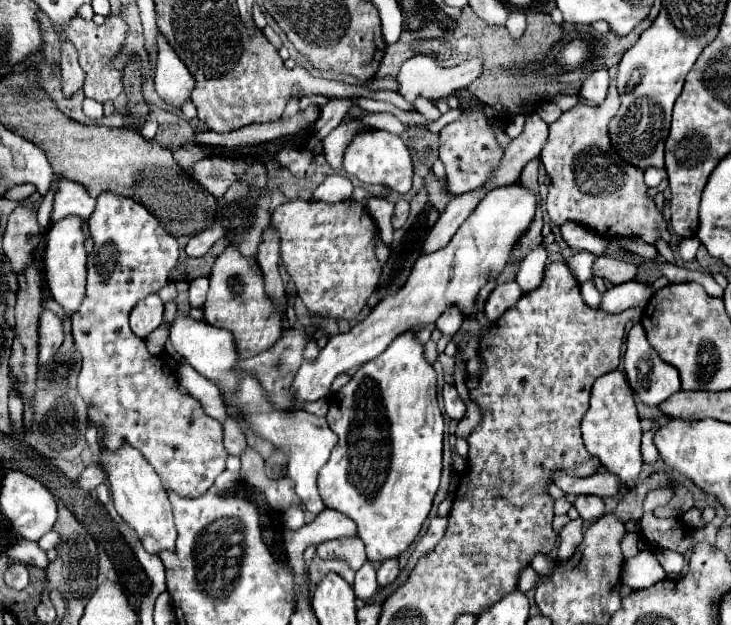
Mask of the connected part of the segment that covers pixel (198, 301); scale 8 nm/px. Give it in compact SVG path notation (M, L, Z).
M194 279L190 283L190 305L192 307L202 307L206 301L206 293L208 293L208 279Z

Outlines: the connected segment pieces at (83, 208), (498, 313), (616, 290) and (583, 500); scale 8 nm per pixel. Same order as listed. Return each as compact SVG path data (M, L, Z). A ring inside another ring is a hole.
M60 179L50 219L60 221L70 215L88 219L92 215L94 207L96 207L96 199L90 197L90 193L86 193L84 185L76 185L74 181Z
M510 281L510 283L502 283L502 285L496 285L496 289L492 291L492 295L488 297L486 301L486 307L484 307L484 315L488 317L488 321L498 321L506 309L510 309L512 305L516 305L516 301L522 297L522 291L520 287Z
M628 281L628 283L616 285L610 291L606 291L602 295L598 309L602 309L604 313L622 313L636 305L646 305L650 295L652 295L652 289L648 285Z
M576 495L572 507L578 509L582 519L598 519L600 515L604 515L604 503L600 497L596 495Z

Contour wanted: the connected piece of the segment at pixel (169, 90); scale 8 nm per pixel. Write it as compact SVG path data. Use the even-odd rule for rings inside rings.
M158 35L158 65L154 83L156 93L172 107L182 107L194 87L194 77L162 35Z

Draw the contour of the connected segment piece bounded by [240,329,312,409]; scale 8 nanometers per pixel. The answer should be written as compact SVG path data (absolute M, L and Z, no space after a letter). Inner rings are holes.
M286 329L280 335L280 339L270 349L266 349L266 351L250 357L250 359L244 359L240 363L240 367L244 371L250 371L250 373L256 373L258 375L258 381L262 383L264 391L268 393L272 405L290 409L290 405L292 405L292 399L290 399L290 383L296 377L296 373L298 373L298 369L300 369L300 365L304 361L304 349L306 349L306 345L308 345L310 339L312 339L312 335L306 333L306 331Z

